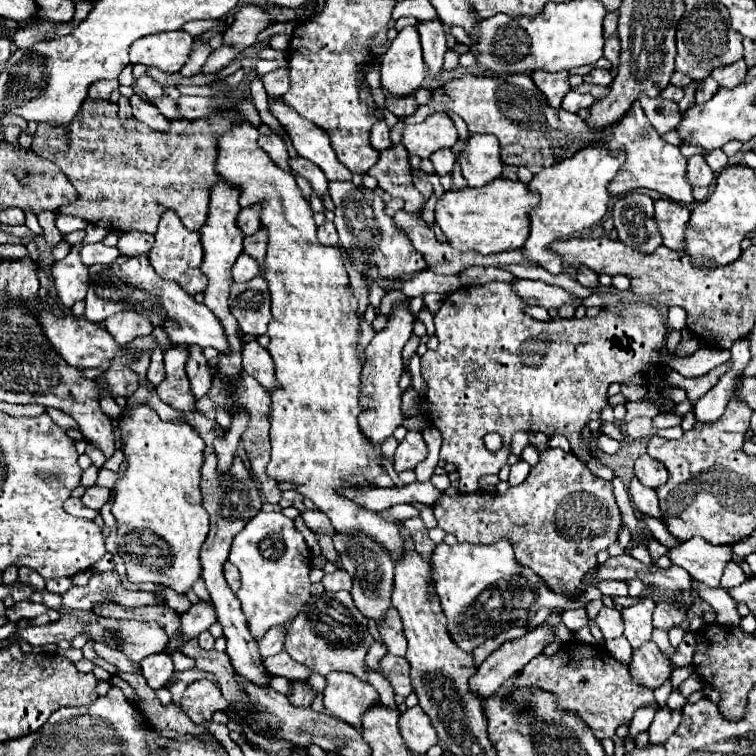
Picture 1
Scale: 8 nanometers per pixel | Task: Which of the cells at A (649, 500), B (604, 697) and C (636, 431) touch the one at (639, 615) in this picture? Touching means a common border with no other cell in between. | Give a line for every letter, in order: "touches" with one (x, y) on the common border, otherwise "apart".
A: apart
B: apart
C: apart

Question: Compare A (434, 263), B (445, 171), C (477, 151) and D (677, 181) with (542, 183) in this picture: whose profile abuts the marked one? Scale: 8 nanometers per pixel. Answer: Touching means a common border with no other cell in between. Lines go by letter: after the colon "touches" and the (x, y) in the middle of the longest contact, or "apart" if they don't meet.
A: touches (529, 257)
B: apart
C: apart
D: touches (618, 170)

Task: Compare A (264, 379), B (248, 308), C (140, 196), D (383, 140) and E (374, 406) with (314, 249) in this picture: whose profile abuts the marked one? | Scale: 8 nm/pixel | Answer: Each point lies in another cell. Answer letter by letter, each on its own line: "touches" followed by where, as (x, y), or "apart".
A: touches (274, 368)
B: touches (270, 302)
C: touches (218, 149)
D: apart
E: touches (363, 410)

